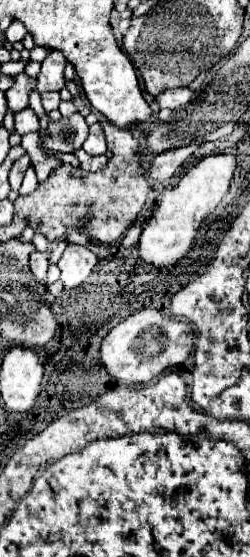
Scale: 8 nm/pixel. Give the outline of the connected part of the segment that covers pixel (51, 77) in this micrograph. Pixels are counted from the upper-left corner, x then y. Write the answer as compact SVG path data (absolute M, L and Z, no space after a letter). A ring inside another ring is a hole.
M52 50L42 62L42 70L36 78L38 80L36 90L40 94L62 90L64 88L64 66L66 66L66 58L58 50Z

